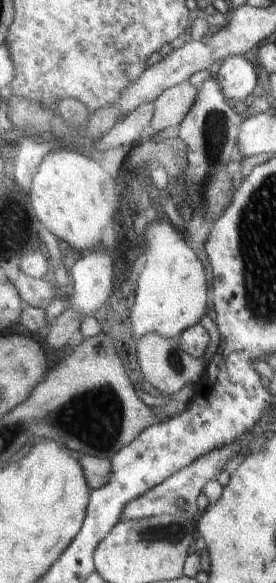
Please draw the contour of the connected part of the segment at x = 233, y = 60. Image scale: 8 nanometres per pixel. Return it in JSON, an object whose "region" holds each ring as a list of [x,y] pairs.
{"region":[[[232,55],[223,63],[217,80],[228,98],[244,101],[259,86],[258,69],[243,55]]]}

